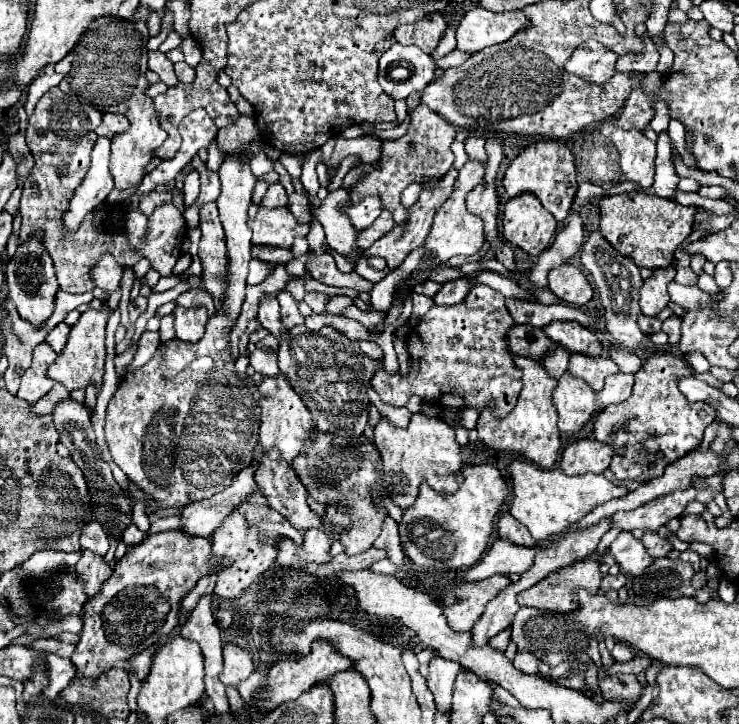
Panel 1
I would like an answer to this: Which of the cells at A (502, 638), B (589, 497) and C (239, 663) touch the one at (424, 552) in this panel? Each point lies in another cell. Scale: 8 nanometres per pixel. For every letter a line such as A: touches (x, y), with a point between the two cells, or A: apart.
A: apart
B: touches (509, 494)
C: apart

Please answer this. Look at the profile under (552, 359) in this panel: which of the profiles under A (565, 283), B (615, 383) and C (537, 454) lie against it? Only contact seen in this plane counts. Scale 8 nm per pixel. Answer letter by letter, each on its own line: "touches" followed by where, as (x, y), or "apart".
A: apart
B: apart
C: touches (547, 371)

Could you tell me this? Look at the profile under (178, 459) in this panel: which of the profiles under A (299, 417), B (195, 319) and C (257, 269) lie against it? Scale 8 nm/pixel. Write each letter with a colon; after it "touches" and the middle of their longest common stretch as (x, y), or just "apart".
A: touches (260, 411)
B: touches (195, 341)
C: touches (247, 272)

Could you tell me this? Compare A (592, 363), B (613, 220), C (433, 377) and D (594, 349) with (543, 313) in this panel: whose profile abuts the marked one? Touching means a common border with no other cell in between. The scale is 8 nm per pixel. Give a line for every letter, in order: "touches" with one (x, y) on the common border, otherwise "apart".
A: apart
B: apart
C: touches (508, 311)
D: touches (566, 320)

